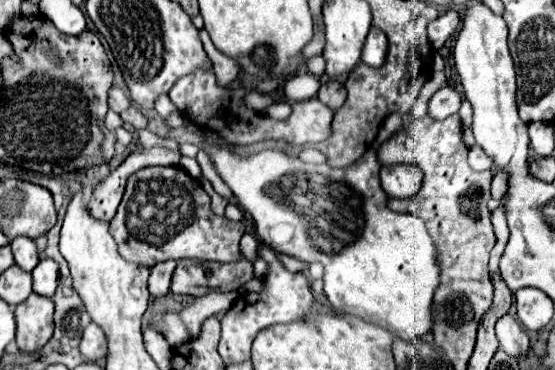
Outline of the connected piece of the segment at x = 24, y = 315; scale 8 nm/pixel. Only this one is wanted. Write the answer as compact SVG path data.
M32 293L16 307L16 343L22 351L38 351L54 331L54 301Z

